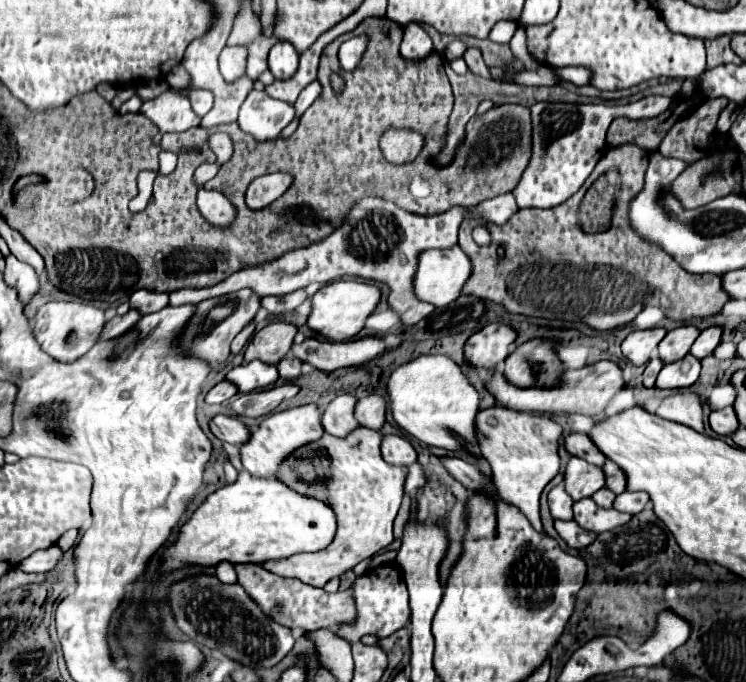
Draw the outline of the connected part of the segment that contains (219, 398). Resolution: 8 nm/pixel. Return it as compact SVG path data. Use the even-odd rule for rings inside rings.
M220 381L218 385L214 385L208 393L206 393L206 403L224 403L228 401L230 397L234 397L238 391L236 387L232 387L232 383L226 383L226 381Z

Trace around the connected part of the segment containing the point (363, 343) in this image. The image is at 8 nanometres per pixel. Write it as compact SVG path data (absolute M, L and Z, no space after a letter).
M364 337L364 339L354 339L354 341L344 341L344 343L334 343L334 341L320 341L320 339L306 339L300 345L292 347L294 357L300 361L306 361L314 365L320 371L332 373L342 367L354 367L368 363L376 355L388 351L390 347L378 339L378 337Z

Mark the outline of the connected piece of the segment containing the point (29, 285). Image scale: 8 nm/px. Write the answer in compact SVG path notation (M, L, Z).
M14 255L6 257L6 271L4 281L8 287L14 287L18 293L18 299L22 305L28 305L30 299L38 293L40 283L34 273L34 269L22 261L18 261Z

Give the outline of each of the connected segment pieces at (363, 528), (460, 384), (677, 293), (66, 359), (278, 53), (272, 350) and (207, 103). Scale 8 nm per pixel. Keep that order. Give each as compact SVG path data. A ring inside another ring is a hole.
M352 395L336 397L322 415L322 425L326 431L324 437L316 443L308 443L292 451L292 455L288 455L288 459L284 461L284 467L280 467L280 471L276 473L276 479L292 487L296 493L328 503L338 523L336 537L330 547L316 553L298 553L288 559L268 561L262 565L280 577L296 577L312 587L324 587L332 577L340 577L342 573L356 567L360 561L374 557L380 549L386 549L394 541L392 521L404 497L402 483L408 471L404 467L392 467L384 463L380 455L382 433L360 427L354 417L354 407L356 399Z
M422 355L394 369L388 381L388 397L396 423L418 441L446 451L460 451L466 443L478 445L478 393L450 357ZM456 435L460 439L456 439Z
M620 145L616 149L606 151L606 155L598 161L592 175L586 179L586 183L580 187L576 195L572 195L568 201L564 201L558 207L552 209L518 209L506 223L502 225L490 225L492 243L488 247L478 247L472 239L472 229L478 225L476 217L466 217L460 223L460 241L458 245L464 247L464 251L470 255L474 271L470 279L464 285L464 295L476 295L480 299L490 299L494 303L504 305L510 313L526 315L526 317L544 317L544 319L562 319L562 321L580 321L596 331L608 331L620 325L628 325L636 319L636 315L648 305L654 303L654 307L662 307L666 311L666 317L670 319L692 319L692 317L712 317L722 311L722 307L730 301L730 295L722 287L722 277L718 275L692 275L684 271L662 247L656 247L656 243L648 243L646 239L640 239L636 231L632 231L632 225L628 223L628 203L634 199L644 187L644 171L648 165L650 153L640 149L638 145ZM608 169L618 169L622 175L622 187L616 199L616 209L612 217L612 227L606 233L582 233L582 229L576 223L578 217L578 203L588 191L588 187ZM506 247L504 259L496 257L496 249Z
M79 297L78 301L50 301L38 311L34 337L40 349L46 351L52 359L60 363L72 363L94 347L107 321L106 311L88 299Z
M280 41L270 49L268 55L268 67L274 75L274 79L288 79L298 69L298 51L288 41Z
M284 321L268 323L248 343L244 361L248 363L254 359L260 359L268 365L276 365L290 351L294 335L296 335L296 327L290 323L284 323Z
M188 89L188 91L182 91L186 93L186 97L190 99L192 103L192 109L196 115L204 117L210 109L212 109L212 103L214 103L214 95L206 89Z

